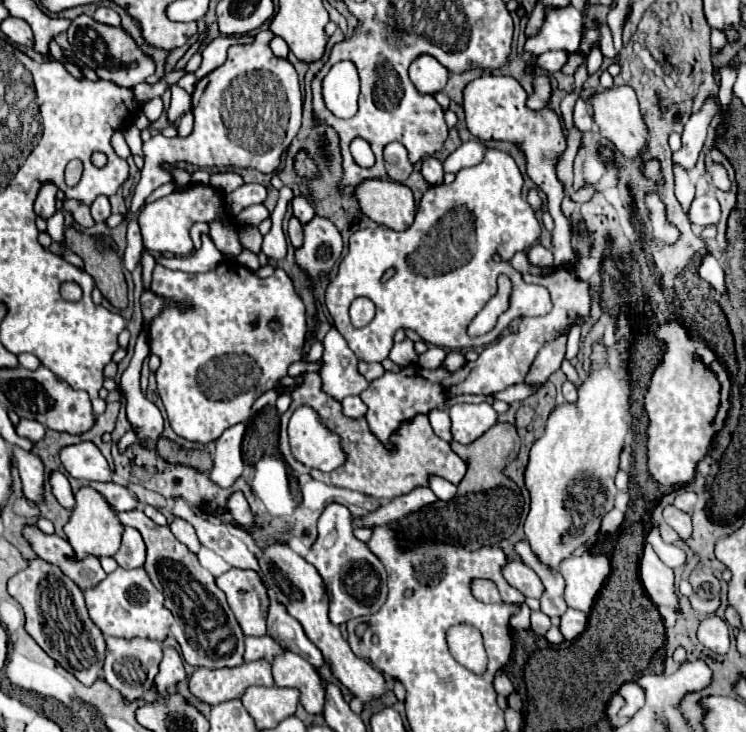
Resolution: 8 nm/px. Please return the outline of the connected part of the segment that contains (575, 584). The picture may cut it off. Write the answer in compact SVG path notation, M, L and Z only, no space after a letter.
M583 554L561 562L561 576L565 578L565 602L569 608L591 612L591 606L609 576L609 558L599 554Z

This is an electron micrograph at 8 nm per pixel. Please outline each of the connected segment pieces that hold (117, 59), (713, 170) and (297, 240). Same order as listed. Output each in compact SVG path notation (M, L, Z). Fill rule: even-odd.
M77 16L69 30L67 30L67 40L73 48L73 56L87 68L95 70L99 74L99 78L109 80L121 88L131 88L139 82L143 82L147 76L151 76L155 72L153 60L147 58L137 46L135 42L123 32L123 28L113 28L113 26L105 26L95 22L91 16Z
M707 162L707 170L709 170L711 180L713 180L713 184L715 184L717 188L721 188L721 190L727 190L727 188L729 188L729 180L727 180L727 176L725 176L725 172L723 172L723 166L717 166L717 164L713 164L713 162Z
M291 216L291 218L289 218L287 234L289 234L291 244L293 244L295 248L299 248L299 246L301 246L301 242L303 242L303 230L301 230L301 222L299 222L295 216Z

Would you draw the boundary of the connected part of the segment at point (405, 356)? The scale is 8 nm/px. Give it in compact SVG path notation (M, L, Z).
M405 338L403 342L395 344L389 352L389 358L401 366L409 366L409 364L415 364L417 362L417 352L413 348L413 340Z

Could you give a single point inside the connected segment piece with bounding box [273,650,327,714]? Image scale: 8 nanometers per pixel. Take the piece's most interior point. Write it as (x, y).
(289, 669)

